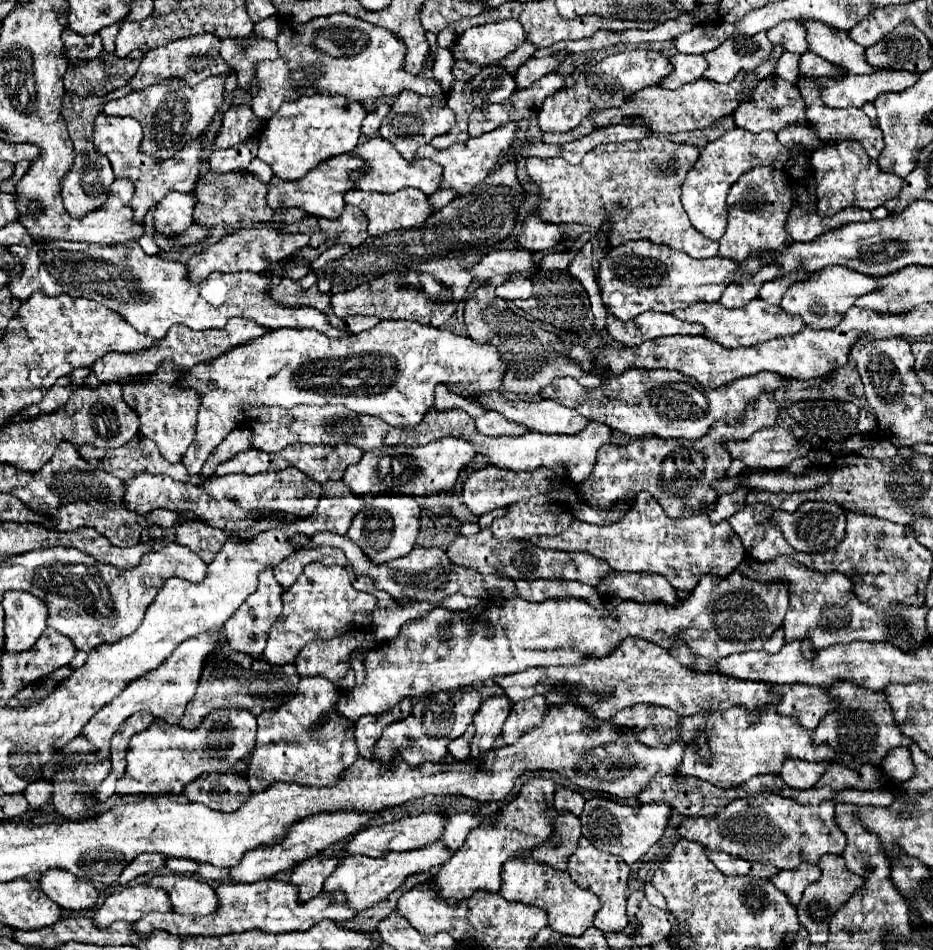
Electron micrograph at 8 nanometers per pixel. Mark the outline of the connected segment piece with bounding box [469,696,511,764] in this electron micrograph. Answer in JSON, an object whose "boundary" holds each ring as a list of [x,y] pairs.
{"boundary":[[[495,696],[481,704],[477,710],[473,724],[475,724],[475,736],[471,740],[471,756],[473,764],[481,762],[485,752],[489,752],[501,734],[501,726],[507,720],[511,710],[511,702],[507,696]]]}

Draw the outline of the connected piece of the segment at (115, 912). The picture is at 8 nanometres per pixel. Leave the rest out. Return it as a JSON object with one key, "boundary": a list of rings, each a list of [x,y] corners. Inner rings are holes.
{"boundary":[[[145,884],[127,886],[121,892],[107,896],[103,906],[95,910],[93,924],[99,928],[107,928],[117,920],[131,924],[153,910],[159,912],[171,910],[169,896],[165,896],[165,892],[161,892],[159,888],[149,888]]]}

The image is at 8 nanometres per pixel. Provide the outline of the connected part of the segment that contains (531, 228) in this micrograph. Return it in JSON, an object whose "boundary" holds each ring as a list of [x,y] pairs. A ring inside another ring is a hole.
{"boundary":[[[531,216],[525,220],[523,232],[517,236],[519,246],[527,250],[547,250],[565,240],[565,232],[549,222],[543,222],[539,216]]]}

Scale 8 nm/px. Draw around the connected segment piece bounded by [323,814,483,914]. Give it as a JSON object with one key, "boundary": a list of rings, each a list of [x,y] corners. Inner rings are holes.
{"boundary":[[[453,814],[449,818],[449,824],[443,832],[443,836],[433,842],[427,844],[423,848],[415,848],[415,850],[407,850],[407,852],[389,852],[381,858],[369,858],[369,856],[349,856],[345,858],[335,872],[325,880],[323,892],[325,894],[333,894],[333,892],[343,892],[345,894],[345,902],[353,912],[365,912],[367,908],[375,906],[377,902],[385,900],[393,890],[397,890],[401,886],[401,882],[415,872],[429,872],[431,866],[439,866],[445,864],[465,842],[467,834],[471,828],[477,828],[483,822],[483,818],[475,818],[473,814]]]}

